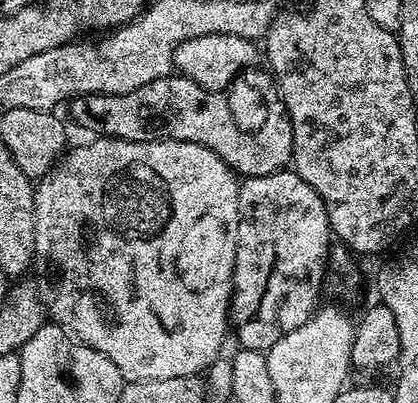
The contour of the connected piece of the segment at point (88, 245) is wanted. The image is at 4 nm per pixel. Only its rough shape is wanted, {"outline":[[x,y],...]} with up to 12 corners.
{"outline":[[93,138],[33,190],[52,323],[134,384],[231,328],[239,180]]}

